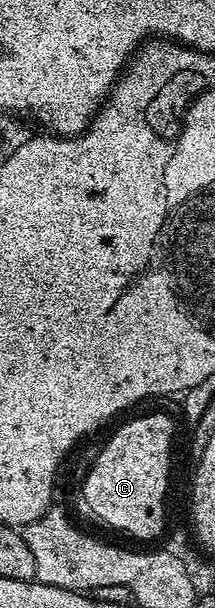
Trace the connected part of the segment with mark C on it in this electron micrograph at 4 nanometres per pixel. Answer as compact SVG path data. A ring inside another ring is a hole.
M151 412L121 425L104 442L99 457L92 462L83 480L83 500L101 523L139 540L151 540L162 534L163 523L167 520L167 479L171 476L171 439L174 436L174 422L163 412Z

